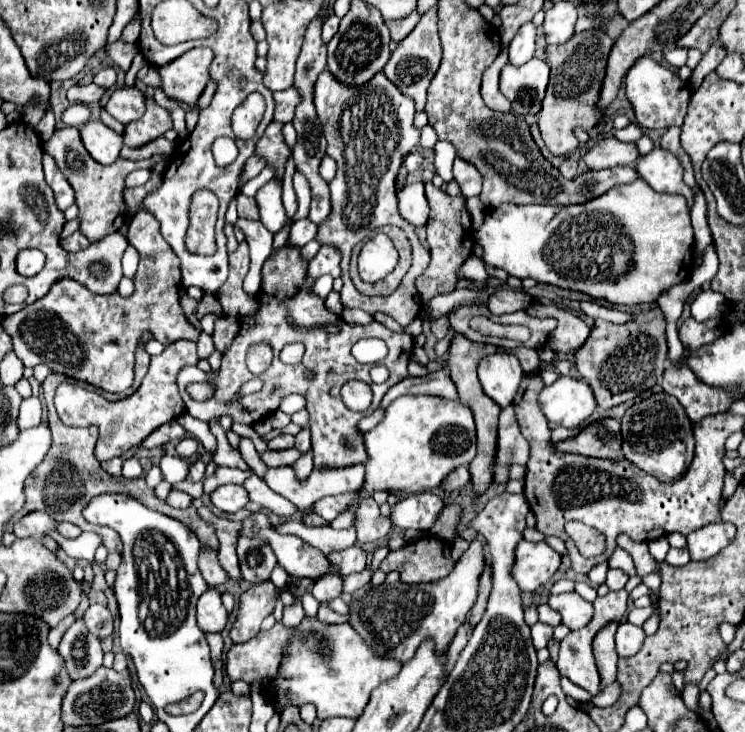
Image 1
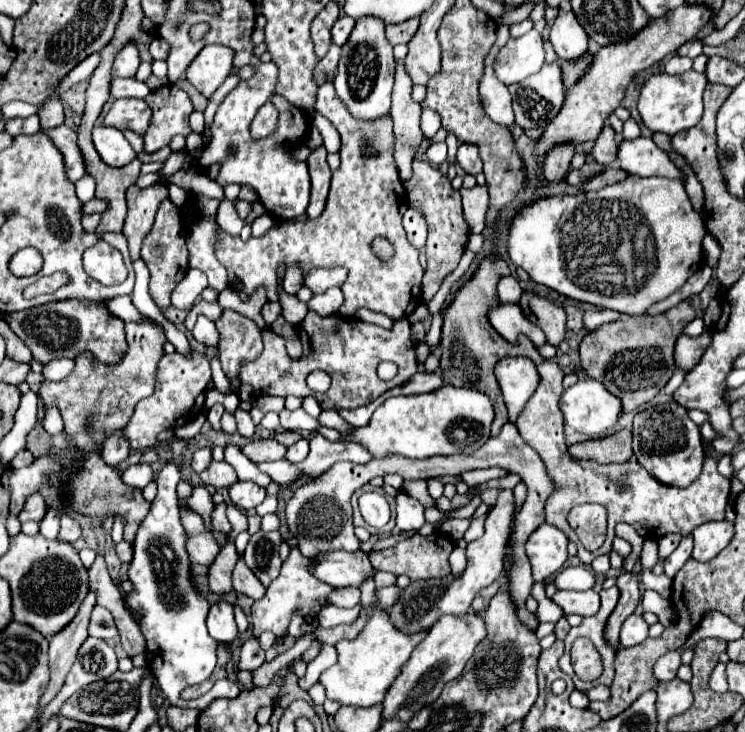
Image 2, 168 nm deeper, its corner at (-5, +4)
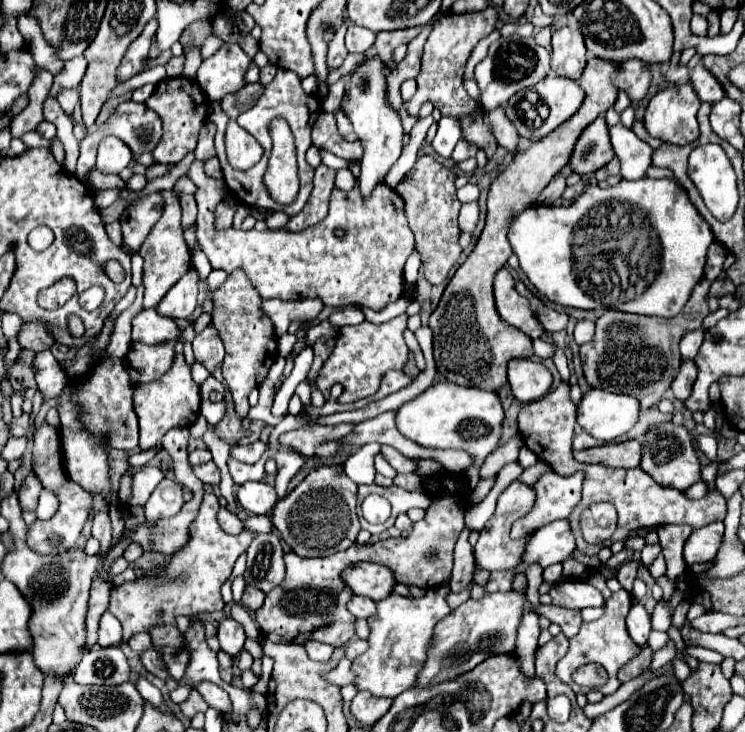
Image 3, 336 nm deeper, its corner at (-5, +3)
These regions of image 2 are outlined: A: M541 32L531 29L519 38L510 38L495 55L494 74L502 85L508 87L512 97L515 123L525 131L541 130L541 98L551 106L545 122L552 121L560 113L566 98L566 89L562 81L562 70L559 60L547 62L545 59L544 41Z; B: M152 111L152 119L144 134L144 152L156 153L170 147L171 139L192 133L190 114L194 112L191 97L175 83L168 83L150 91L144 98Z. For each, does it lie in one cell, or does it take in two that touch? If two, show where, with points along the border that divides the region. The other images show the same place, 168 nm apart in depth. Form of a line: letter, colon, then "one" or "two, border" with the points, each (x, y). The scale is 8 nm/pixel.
A: two, border (546, 61), (536, 73), (507, 86)
B: one

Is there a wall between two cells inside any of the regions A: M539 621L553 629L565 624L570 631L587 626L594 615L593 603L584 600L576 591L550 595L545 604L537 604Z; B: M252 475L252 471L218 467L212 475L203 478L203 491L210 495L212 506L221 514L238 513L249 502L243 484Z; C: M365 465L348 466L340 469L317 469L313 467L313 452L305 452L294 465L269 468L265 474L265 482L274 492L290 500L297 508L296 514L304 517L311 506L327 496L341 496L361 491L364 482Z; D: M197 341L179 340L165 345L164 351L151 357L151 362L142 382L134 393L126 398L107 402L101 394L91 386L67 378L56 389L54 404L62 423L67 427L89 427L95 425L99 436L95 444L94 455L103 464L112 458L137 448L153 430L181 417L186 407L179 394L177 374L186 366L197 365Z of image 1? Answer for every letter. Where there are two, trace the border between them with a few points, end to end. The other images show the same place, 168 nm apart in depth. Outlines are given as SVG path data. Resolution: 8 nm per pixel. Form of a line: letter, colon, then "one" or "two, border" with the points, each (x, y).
A: two, border (547, 602), (560, 616), (562, 623)
B: two, border (242, 485), (225, 483), (216, 487), (209, 494)
C: two, border (292, 465), (291, 468), (294, 475), (299, 480), (304, 480), (313, 467)
D: one

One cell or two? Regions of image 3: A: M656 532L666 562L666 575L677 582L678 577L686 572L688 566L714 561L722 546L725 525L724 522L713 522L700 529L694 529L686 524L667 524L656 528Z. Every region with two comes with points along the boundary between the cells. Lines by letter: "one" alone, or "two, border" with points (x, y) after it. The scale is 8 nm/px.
A: two, border (694, 530), (686, 539), (682, 550), (682, 557), (688, 565)

